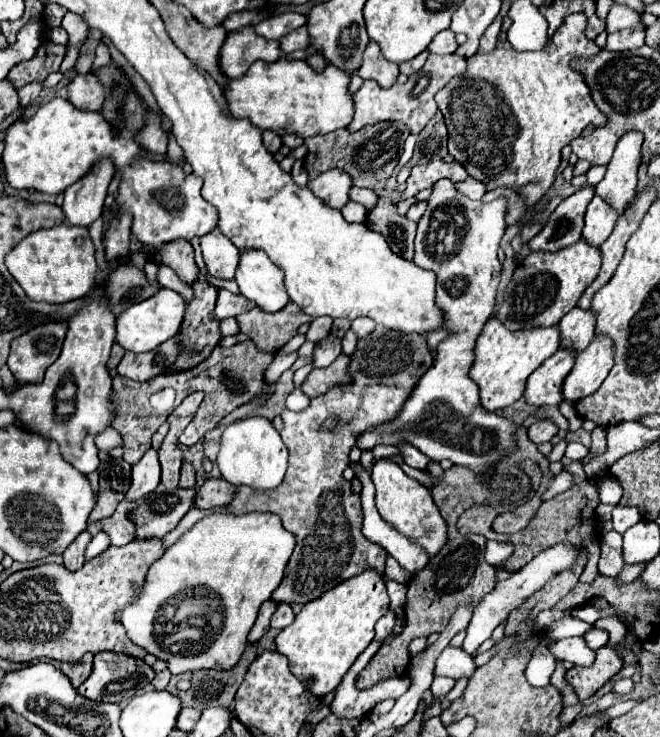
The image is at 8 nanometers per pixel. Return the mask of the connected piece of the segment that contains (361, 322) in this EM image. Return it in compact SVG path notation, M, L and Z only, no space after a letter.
M359 318L359 320L353 320L353 324L351 324L351 328L357 332L357 336L367 336L371 330L373 330L373 320L367 320L367 318Z

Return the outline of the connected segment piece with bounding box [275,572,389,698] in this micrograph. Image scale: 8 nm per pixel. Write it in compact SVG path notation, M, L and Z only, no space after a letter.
M361 572L325 592L319 600L305 604L295 622L277 634L277 652L289 660L289 668L299 680L309 682L309 694L321 698L339 686L357 656L371 644L375 636L373 628L387 608L385 580L377 572Z

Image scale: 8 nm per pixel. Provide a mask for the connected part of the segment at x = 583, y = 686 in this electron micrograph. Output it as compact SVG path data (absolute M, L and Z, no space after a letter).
M603 646L597 650L597 658L593 666L575 666L571 670L567 670L567 680L573 686L575 694L579 696L579 700L587 700L589 696L593 696L605 682L609 682L621 668L625 666L625 662L621 660L619 654L615 654L613 648Z

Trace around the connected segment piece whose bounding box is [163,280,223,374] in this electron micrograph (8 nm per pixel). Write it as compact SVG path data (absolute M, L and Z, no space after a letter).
M195 282L193 284L193 300L187 304L187 310L185 310L185 318L183 318L183 324L181 324L181 344L179 344L179 354L177 354L177 360L173 364L169 364L165 372L183 372L183 370L191 370L195 366L199 366L201 362L205 362L213 348L221 342L221 330L219 330L219 322L215 322L215 314L213 314L213 308L215 308L215 302L217 302L217 288L211 286L211 284L205 284L205 282Z

